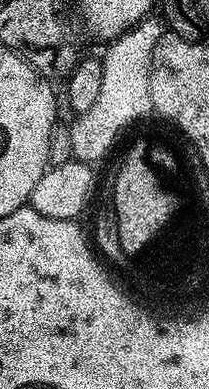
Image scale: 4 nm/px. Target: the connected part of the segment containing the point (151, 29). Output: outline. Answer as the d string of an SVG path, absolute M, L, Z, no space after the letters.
M149 16L141 20L136 26L132 26L122 36L113 38L107 43L105 54L102 54L104 67L102 68L102 92L98 92L98 100L94 100L94 108L90 108L88 114L79 115L76 123L71 124L69 129L71 157L78 162L97 164L112 150L112 145L120 138L120 133L127 126L135 124L139 118L153 113L152 101L150 100L150 72L152 71L152 57L154 48L162 36L162 22L159 17Z

